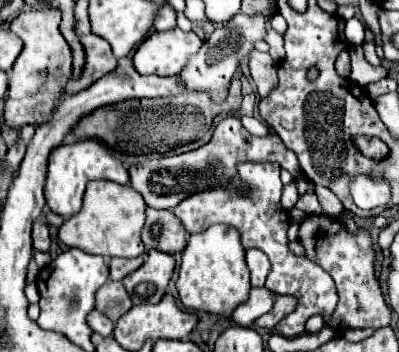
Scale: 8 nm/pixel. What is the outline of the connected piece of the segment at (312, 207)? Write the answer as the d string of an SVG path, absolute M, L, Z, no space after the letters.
M305 193L305 195L301 195L301 199L297 201L295 207L299 207L301 211L305 211L307 215L325 215L325 213L323 213L323 207L321 207L321 203L317 201L317 195L315 195L315 193Z

